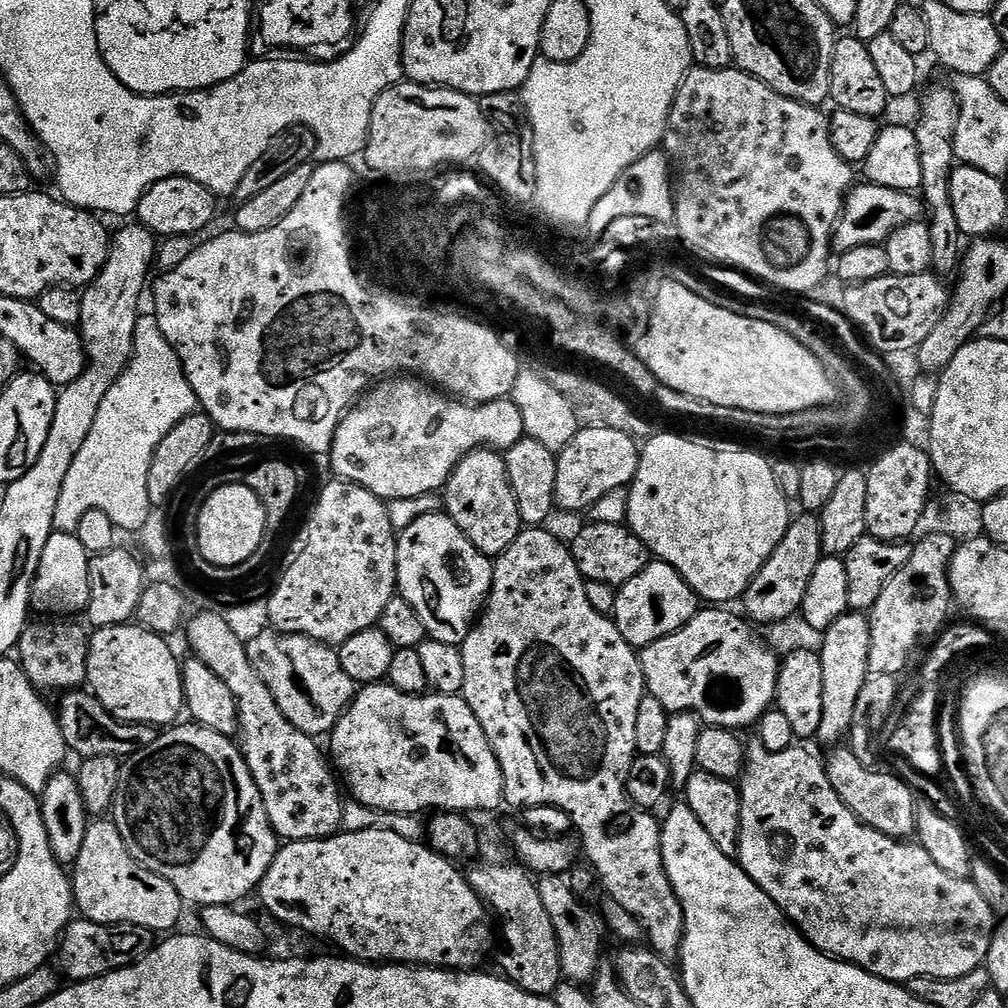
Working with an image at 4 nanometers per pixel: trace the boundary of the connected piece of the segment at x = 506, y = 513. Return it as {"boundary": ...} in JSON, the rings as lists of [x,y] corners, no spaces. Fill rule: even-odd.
{"boundary":[[[478,448],[466,454],[444,485],[442,497],[443,511],[456,523],[458,530],[462,530],[462,534],[490,558],[502,555],[522,531],[518,502],[506,474],[506,462],[499,451]]]}

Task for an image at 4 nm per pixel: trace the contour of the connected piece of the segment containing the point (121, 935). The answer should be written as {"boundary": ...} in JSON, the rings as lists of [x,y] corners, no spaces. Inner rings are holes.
{"boundary":[[[76,918],[64,929],[64,934],[58,941],[58,968],[69,981],[93,980],[107,972],[136,964],[146,958],[146,954],[150,954],[157,943],[157,933],[146,926],[99,924],[93,920]]]}

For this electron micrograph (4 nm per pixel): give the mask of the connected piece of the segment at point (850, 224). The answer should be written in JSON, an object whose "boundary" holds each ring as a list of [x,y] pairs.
{"boundary":[[[867,182],[857,183],[844,197],[844,209],[840,211],[840,221],[832,234],[833,253],[854,250],[854,246],[874,246],[888,241],[890,234],[910,222],[921,219],[926,209],[919,195],[890,190],[890,186],[878,186]]]}

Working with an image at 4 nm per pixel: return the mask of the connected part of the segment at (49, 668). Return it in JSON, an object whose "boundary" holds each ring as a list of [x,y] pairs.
{"boundary":[[[44,618],[41,624],[36,622],[29,623],[24,629],[22,638],[18,645],[18,663],[24,669],[26,678],[41,693],[56,692],[55,694],[63,694],[79,689],[88,678],[88,641],[89,633],[84,633],[85,625],[71,624],[73,622],[68,618]]]}

